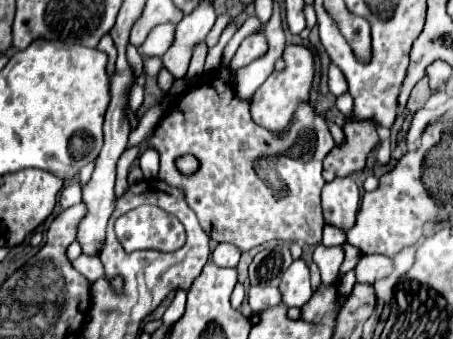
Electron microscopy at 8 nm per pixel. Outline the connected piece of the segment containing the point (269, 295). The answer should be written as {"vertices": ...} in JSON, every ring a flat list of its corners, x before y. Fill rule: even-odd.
{"vertices":[[250,286,248,304,254,312,264,310,268,306,276,306,276,304,280,304,280,292,278,292,278,288,270,288,270,286,266,286,266,288]]}

